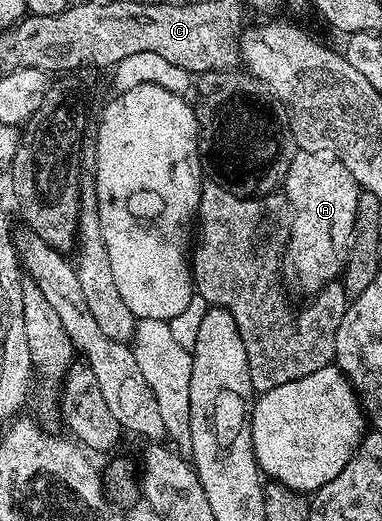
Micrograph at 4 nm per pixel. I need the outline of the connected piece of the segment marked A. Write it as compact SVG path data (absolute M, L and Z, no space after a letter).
M296 151L294 155L290 157L287 175L281 185L291 203L291 236L289 232L285 252L289 260L291 256L300 286L308 294L314 294L326 285L323 284L326 280L338 281L342 277L351 249L361 189L340 160L330 160L315 152Z

